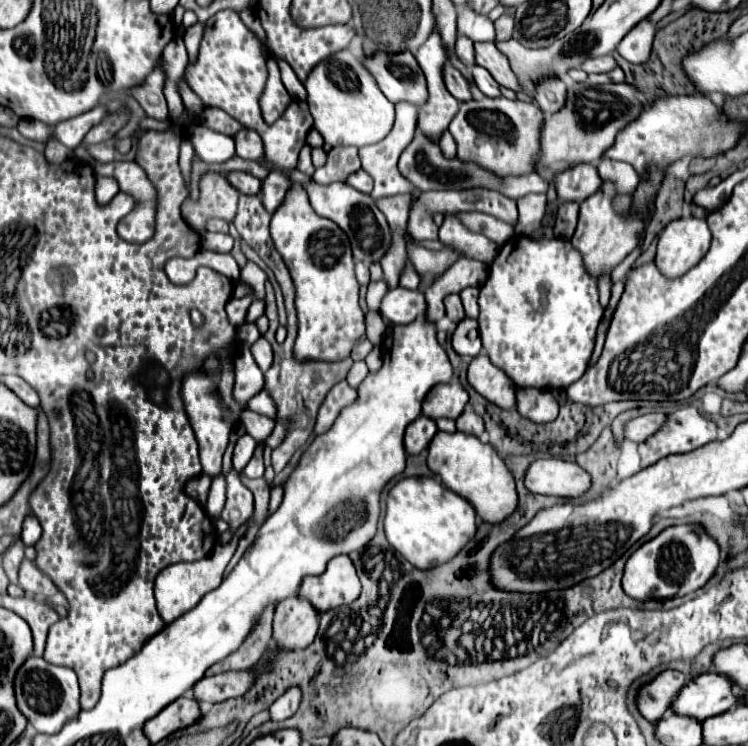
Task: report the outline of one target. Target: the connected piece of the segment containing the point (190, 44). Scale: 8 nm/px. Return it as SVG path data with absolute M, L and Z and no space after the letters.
M197 22L195 26L187 28L183 40L185 40L185 46L187 46L187 52L189 52L189 60L193 62L195 54L197 54L197 48L199 48L199 42L203 38L203 30L205 30L205 22Z

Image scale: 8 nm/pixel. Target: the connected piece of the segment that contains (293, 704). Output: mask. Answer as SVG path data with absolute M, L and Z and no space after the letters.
M291 686L271 704L271 720L285 720L297 712L301 704L301 688Z

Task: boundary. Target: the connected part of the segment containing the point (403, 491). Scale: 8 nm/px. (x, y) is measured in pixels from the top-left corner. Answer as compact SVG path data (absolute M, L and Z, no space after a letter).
M413 476L397 482L387 498L385 534L389 544L415 568L427 570L455 558L477 532L477 514L469 500L461 498L435 478Z

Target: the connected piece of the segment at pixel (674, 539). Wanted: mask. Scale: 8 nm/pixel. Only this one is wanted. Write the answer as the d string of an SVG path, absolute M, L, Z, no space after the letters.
M671 526L633 552L625 564L623 590L635 600L667 600L703 588L719 564L719 546L701 526Z

